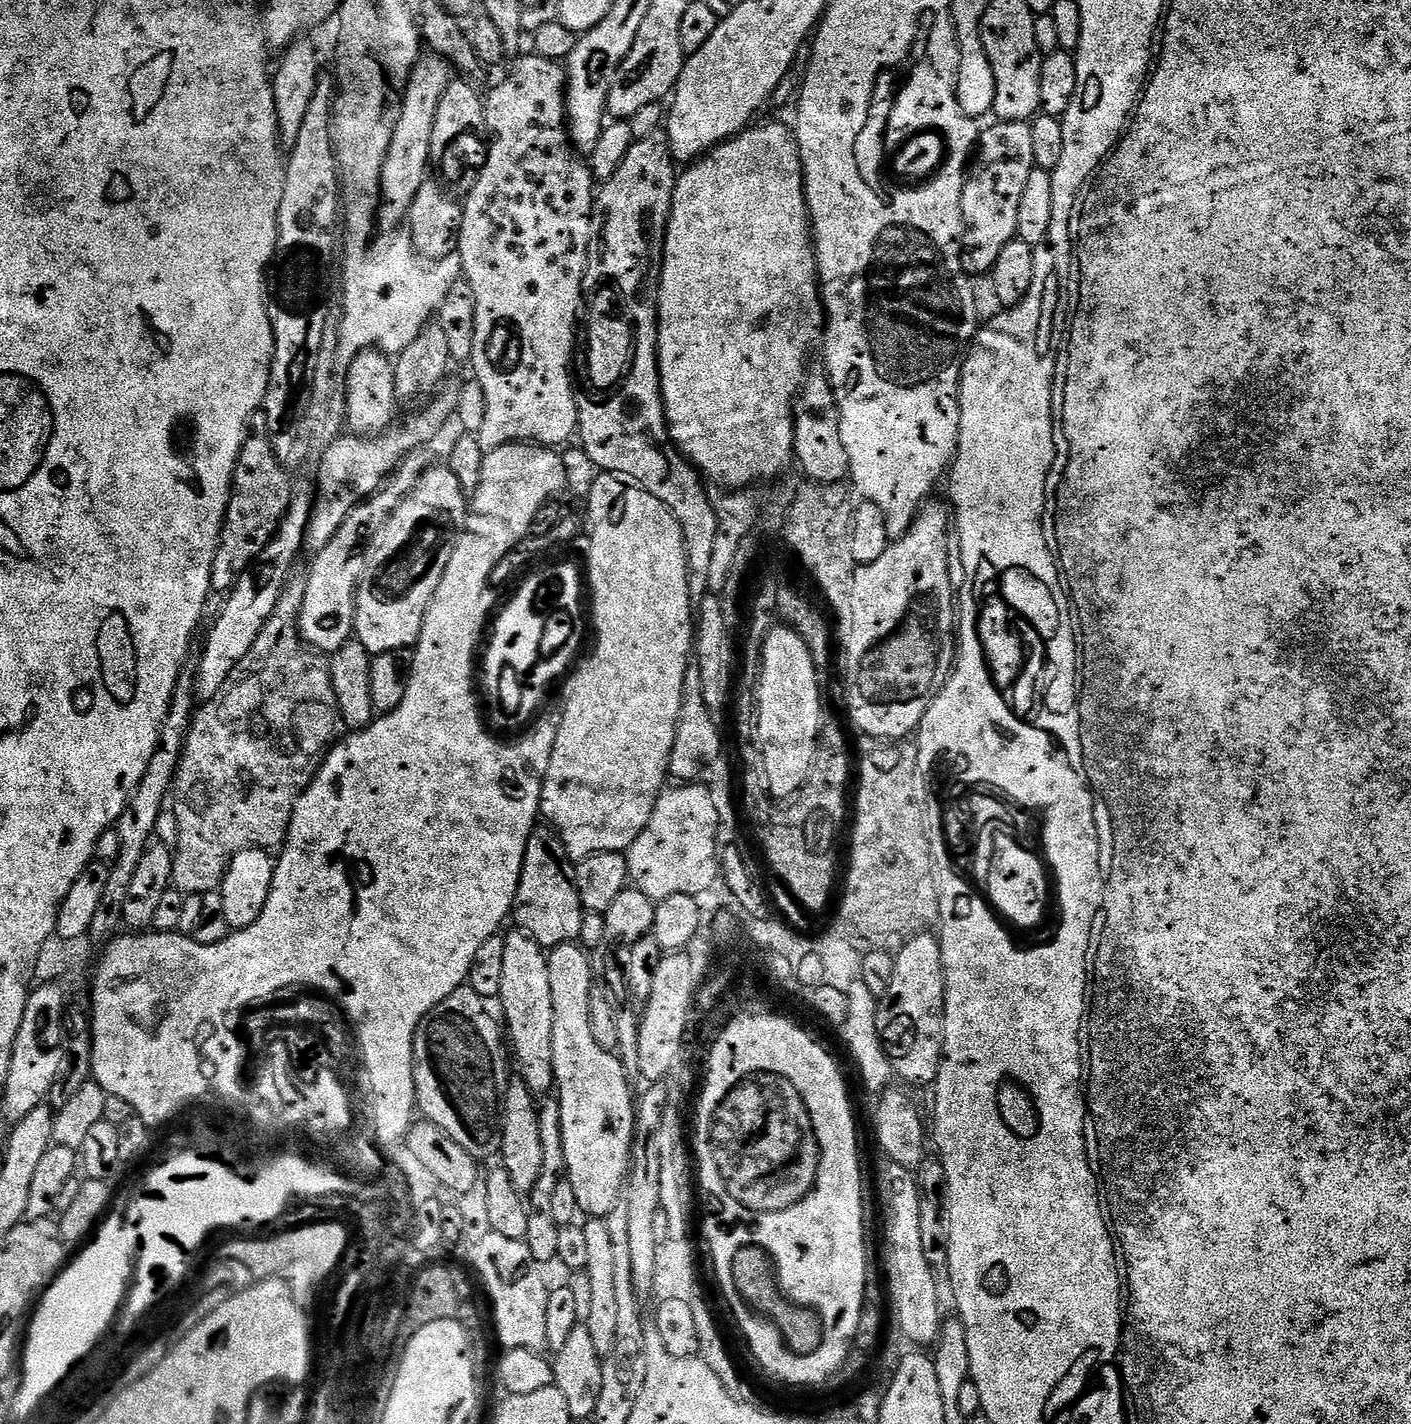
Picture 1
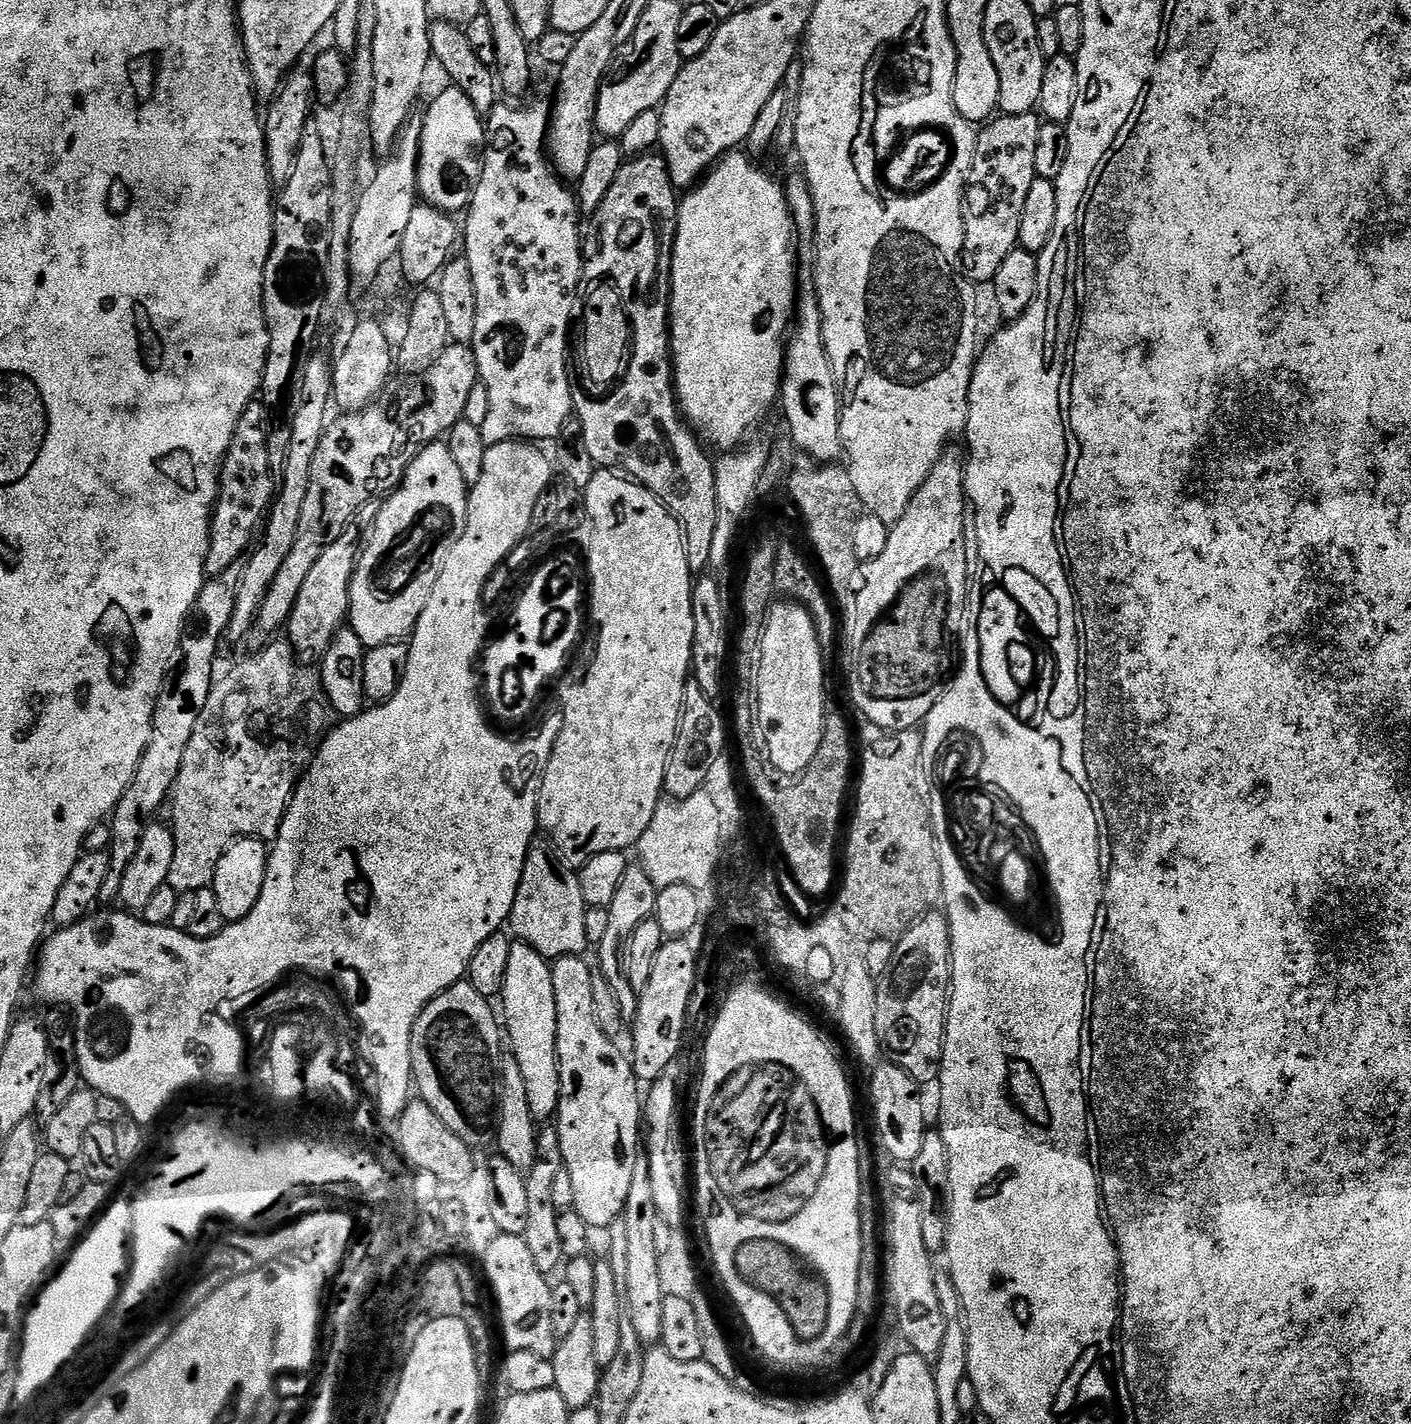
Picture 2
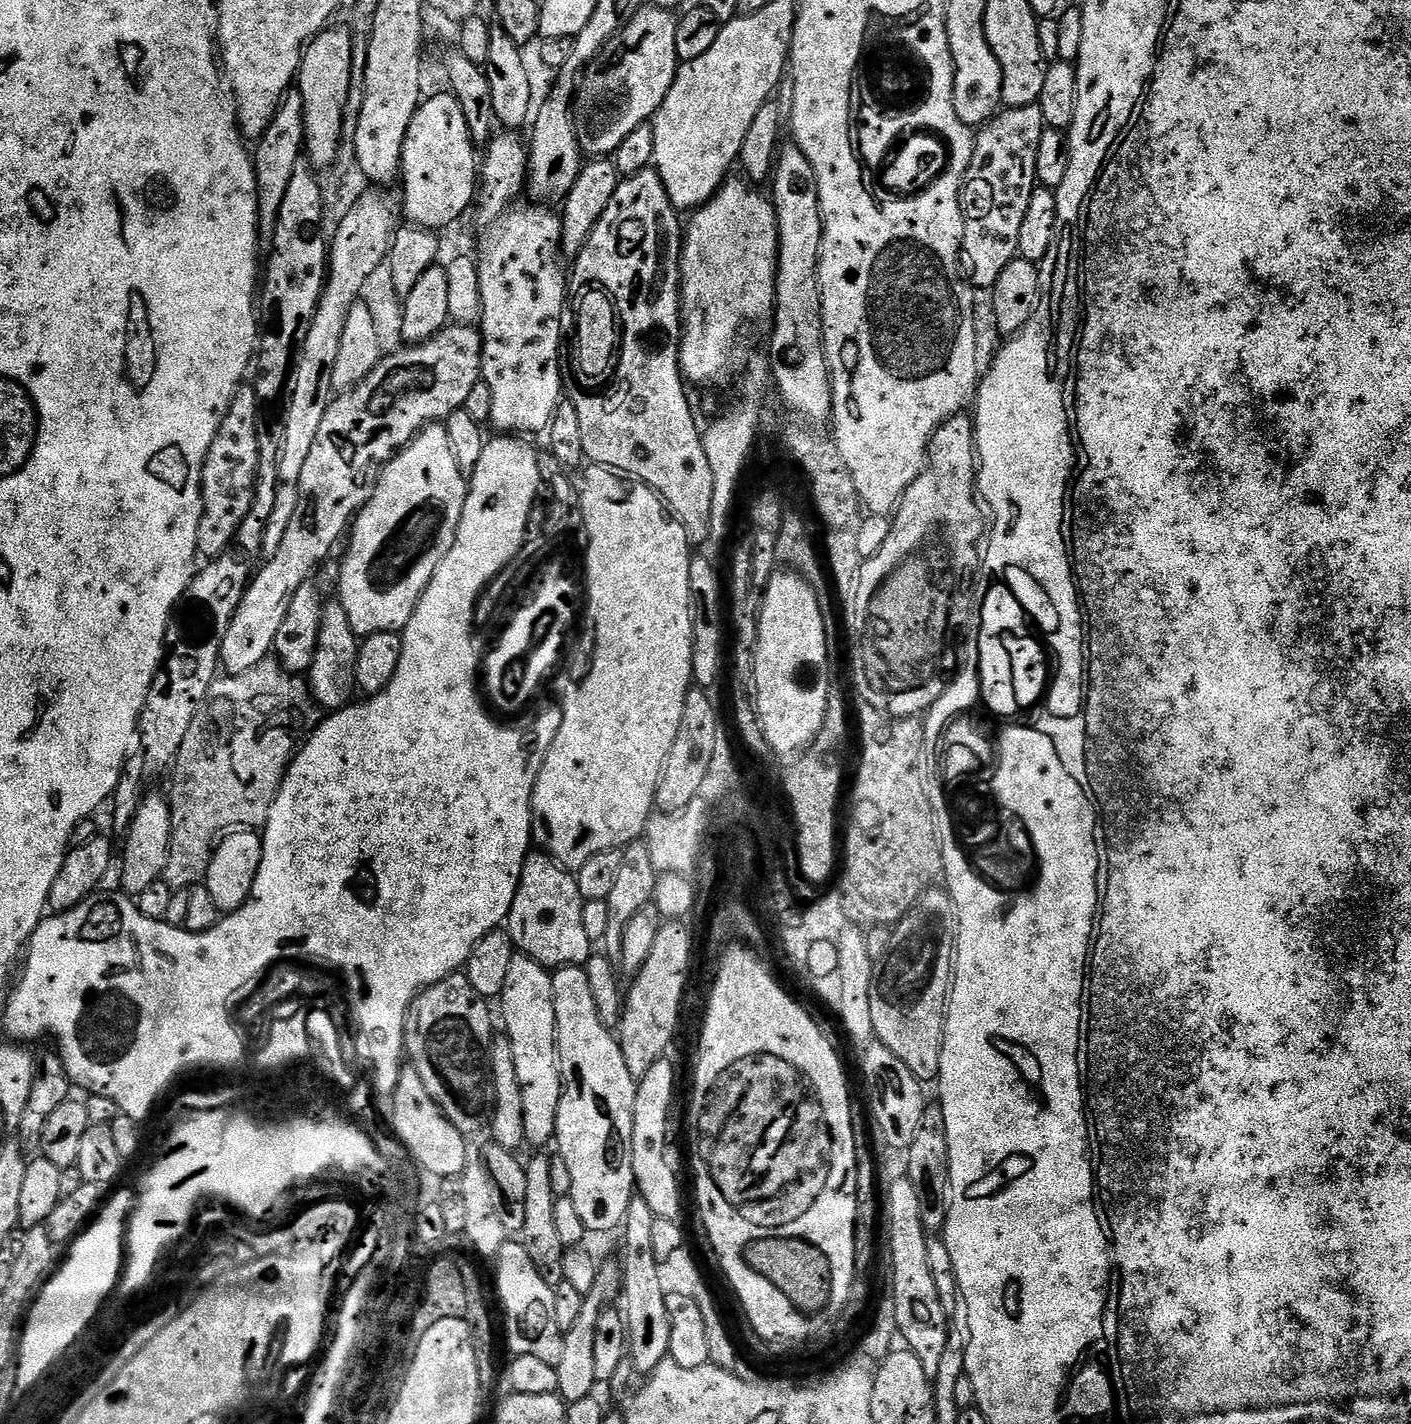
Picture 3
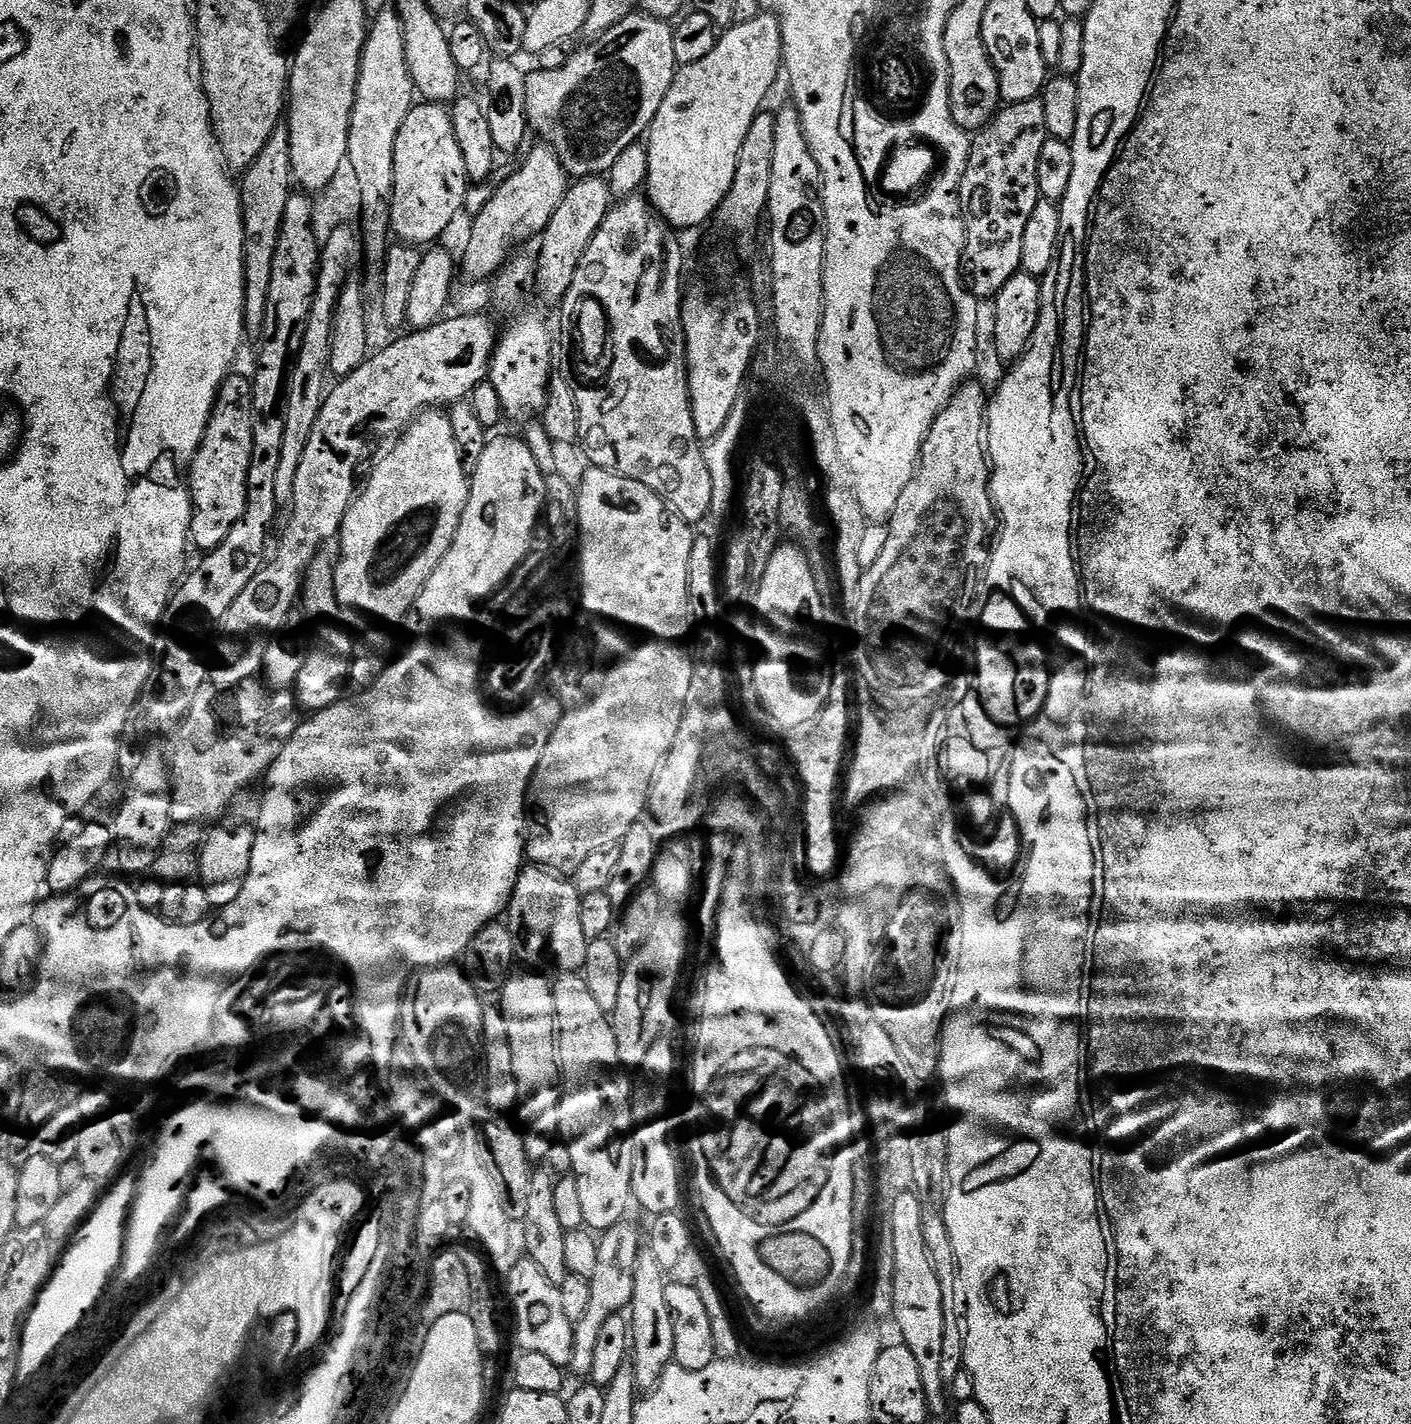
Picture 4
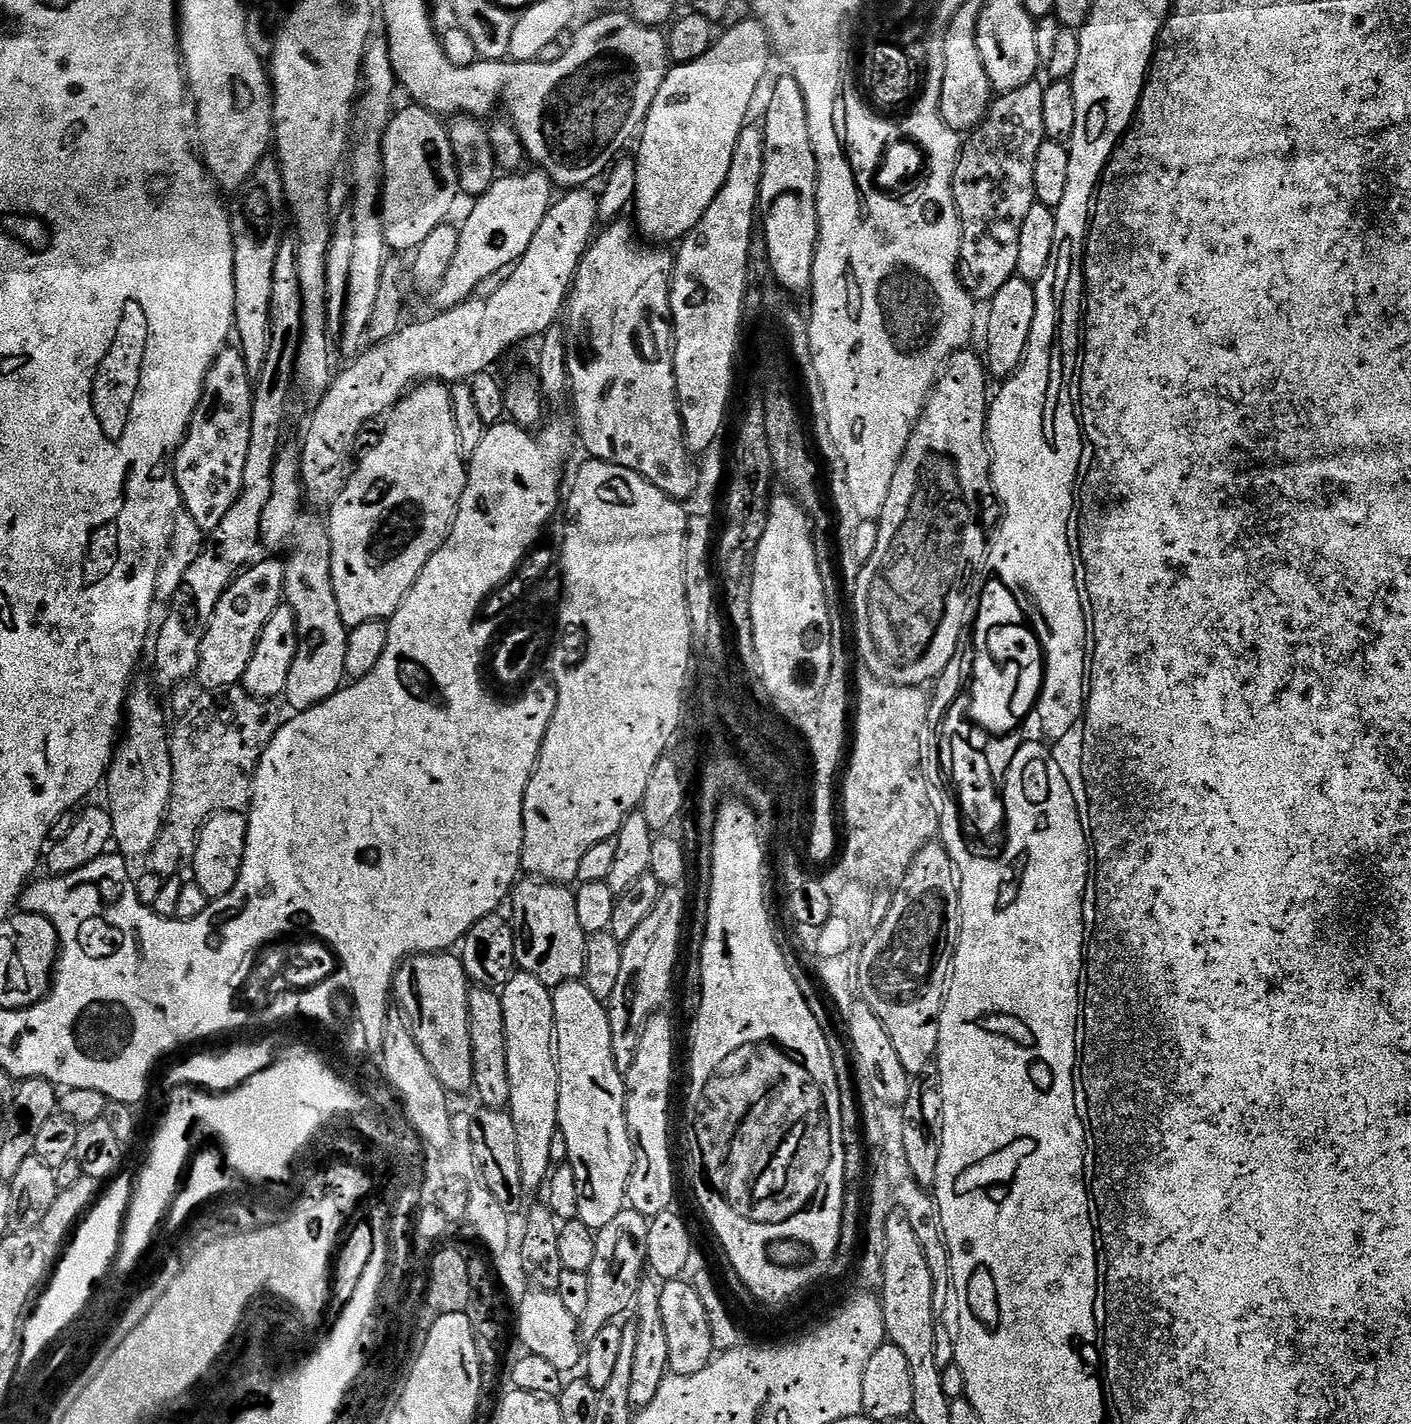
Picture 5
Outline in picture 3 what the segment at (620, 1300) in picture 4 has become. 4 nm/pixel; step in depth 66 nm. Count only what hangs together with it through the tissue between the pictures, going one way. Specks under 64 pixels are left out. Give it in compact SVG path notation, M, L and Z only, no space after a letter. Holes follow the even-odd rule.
M601 1263L598 1278L594 1278L594 1290L590 1290L582 1302L582 1311L578 1313L578 1322L574 1322L574 1326L570 1326L570 1330L564 1333L562 1362L555 1365L560 1387L559 1395L565 1401L571 1402L578 1398L591 1396L595 1389L592 1387L597 1387L598 1381L594 1374L594 1330L598 1326L598 1318L604 1313L605 1308L619 1297L621 1279L622 1268L619 1263Z

